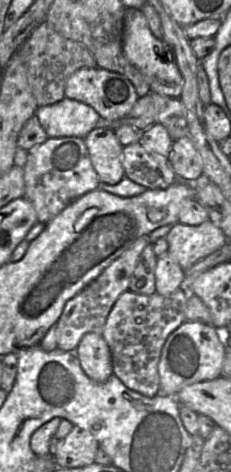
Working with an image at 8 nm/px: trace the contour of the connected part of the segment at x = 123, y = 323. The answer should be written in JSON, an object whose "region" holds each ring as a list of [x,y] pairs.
{"region":[[[185,281],[184,287],[178,288],[167,296],[160,295],[157,292],[151,295],[141,295],[127,290],[117,299],[107,317],[101,335],[111,352],[113,374],[119,378],[128,389],[147,397],[154,397],[160,393],[158,364],[161,350],[167,337],[186,321],[185,307],[188,296],[192,295],[193,294],[187,292]]]}

